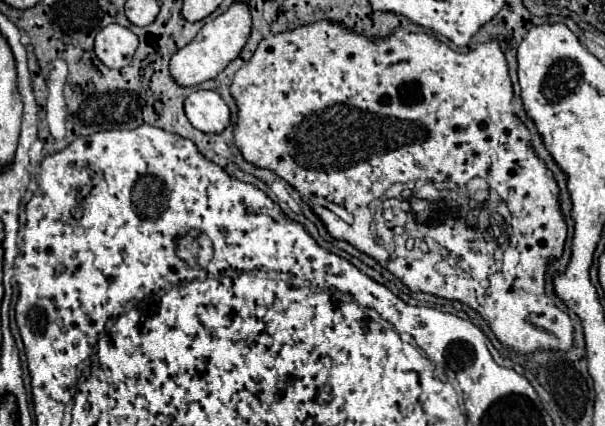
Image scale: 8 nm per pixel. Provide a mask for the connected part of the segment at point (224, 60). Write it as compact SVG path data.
M235 2L225 14L217 16L215 20L205 22L205 26L197 32L197 36L185 48L177 50L171 56L169 72L175 80L175 84L191 88L205 80L213 80L231 60L235 60L239 56L239 52L243 50L243 46L249 38L249 32L251 32L251 14L249 14L249 6L245 2Z

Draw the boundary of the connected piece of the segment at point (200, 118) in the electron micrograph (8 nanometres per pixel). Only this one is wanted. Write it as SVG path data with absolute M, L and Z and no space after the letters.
M213 90L193 92L185 100L185 114L187 114L189 122L205 134L219 134L231 122L229 106Z

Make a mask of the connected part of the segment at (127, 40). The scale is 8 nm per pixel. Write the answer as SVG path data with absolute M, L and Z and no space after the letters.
M109 24L95 36L93 52L107 68L123 68L131 62L137 44L139 40L129 28Z

